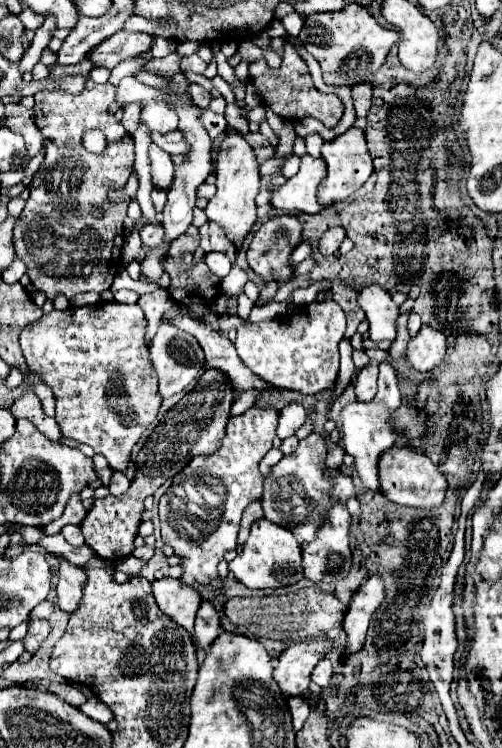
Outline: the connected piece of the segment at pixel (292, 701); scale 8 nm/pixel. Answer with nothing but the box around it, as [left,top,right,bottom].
[287,696,309,732]

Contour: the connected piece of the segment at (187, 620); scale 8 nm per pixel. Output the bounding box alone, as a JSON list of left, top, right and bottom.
[153,578,201,636]

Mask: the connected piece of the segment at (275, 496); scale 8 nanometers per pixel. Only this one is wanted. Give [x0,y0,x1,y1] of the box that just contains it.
[261,432,355,544]

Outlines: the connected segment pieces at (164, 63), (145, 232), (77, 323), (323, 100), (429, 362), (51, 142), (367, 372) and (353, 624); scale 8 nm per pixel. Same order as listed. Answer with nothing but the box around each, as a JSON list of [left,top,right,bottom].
[[149,52,180,76],[139,224,163,248],[19,302,161,472],[249,42,343,128],[405,326,445,372],[13,78,133,300],[355,364,377,402],[343,574,385,656]]

